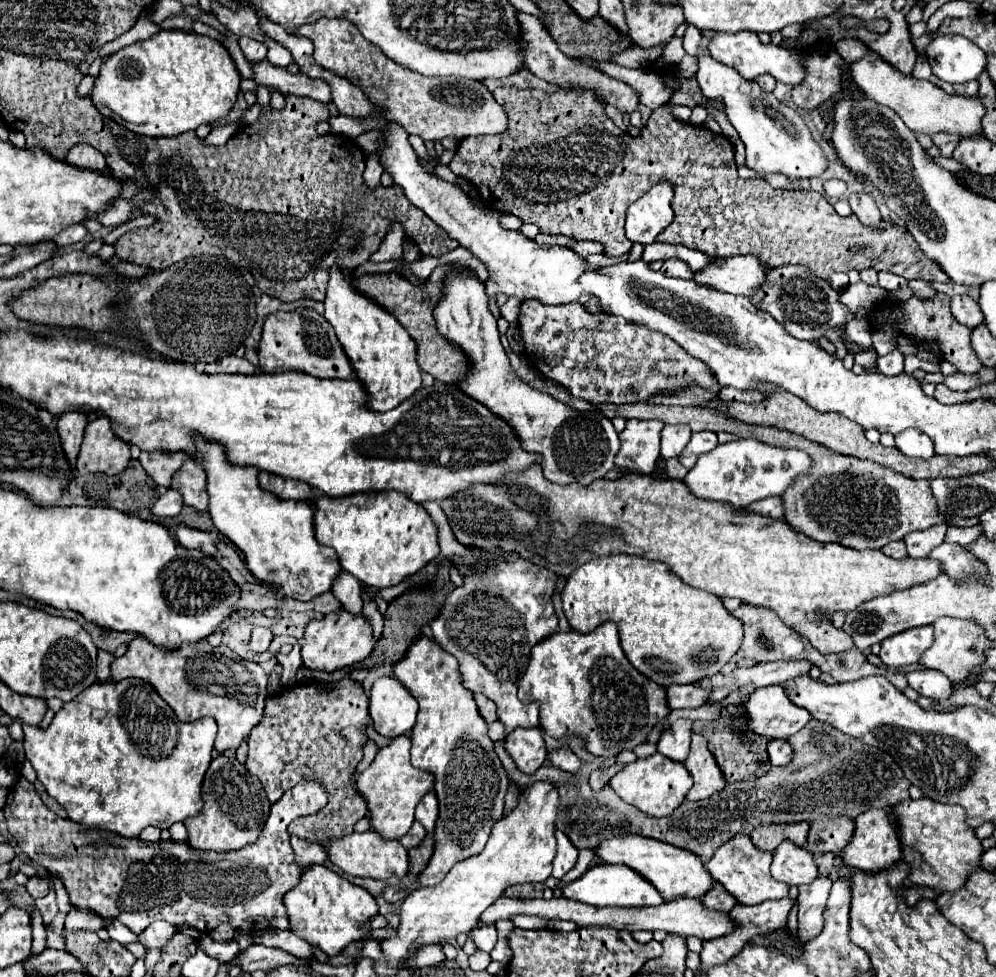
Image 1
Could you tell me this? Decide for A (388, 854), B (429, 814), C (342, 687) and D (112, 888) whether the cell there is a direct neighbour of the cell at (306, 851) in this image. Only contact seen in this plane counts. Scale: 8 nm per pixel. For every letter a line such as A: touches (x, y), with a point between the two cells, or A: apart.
A: touches (324, 850)
B: apart
C: touches (305, 838)
D: touches (294, 854)

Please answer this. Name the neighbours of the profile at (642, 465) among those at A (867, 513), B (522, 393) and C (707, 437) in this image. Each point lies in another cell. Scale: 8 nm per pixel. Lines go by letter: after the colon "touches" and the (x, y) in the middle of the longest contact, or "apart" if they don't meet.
A: touches (647, 419)
B: touches (617, 451)
C: apart

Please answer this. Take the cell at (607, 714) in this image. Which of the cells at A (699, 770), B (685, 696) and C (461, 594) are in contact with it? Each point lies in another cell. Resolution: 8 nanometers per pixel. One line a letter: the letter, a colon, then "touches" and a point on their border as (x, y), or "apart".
A: apart
B: touches (667, 699)
C: touches (523, 675)

